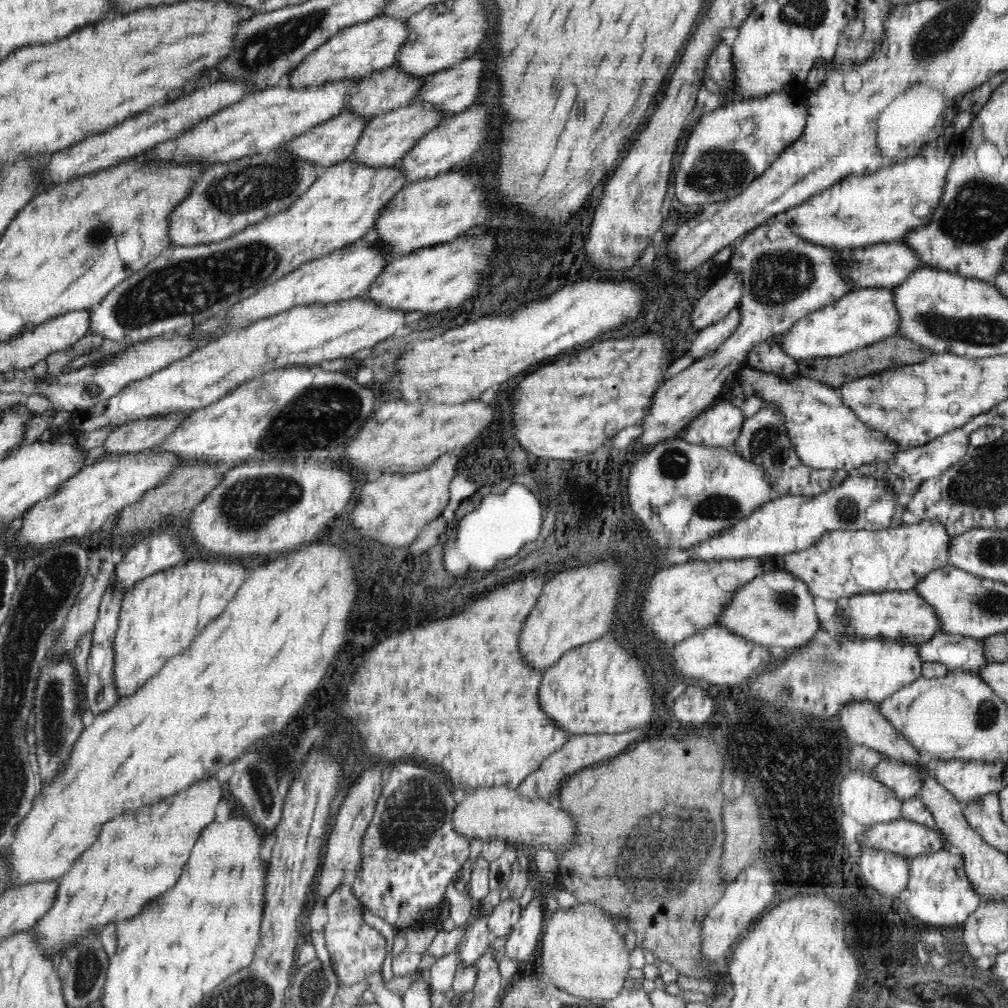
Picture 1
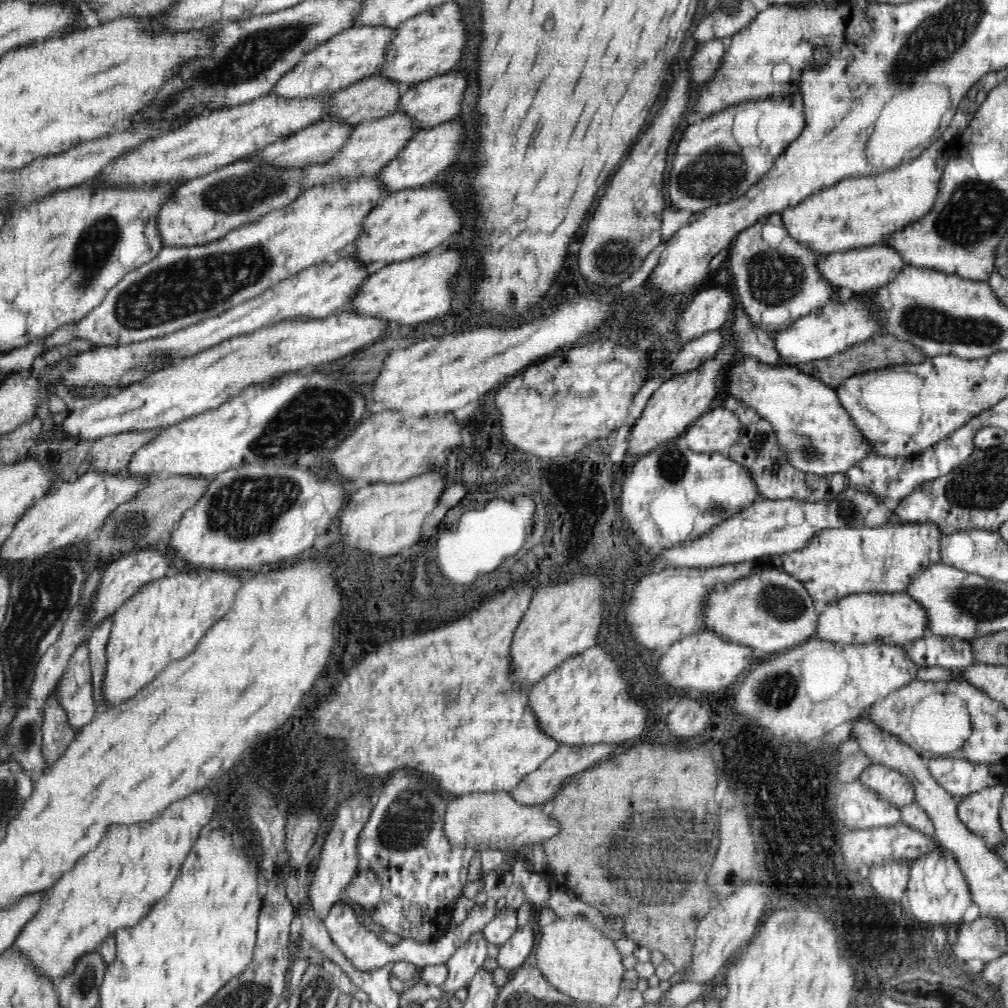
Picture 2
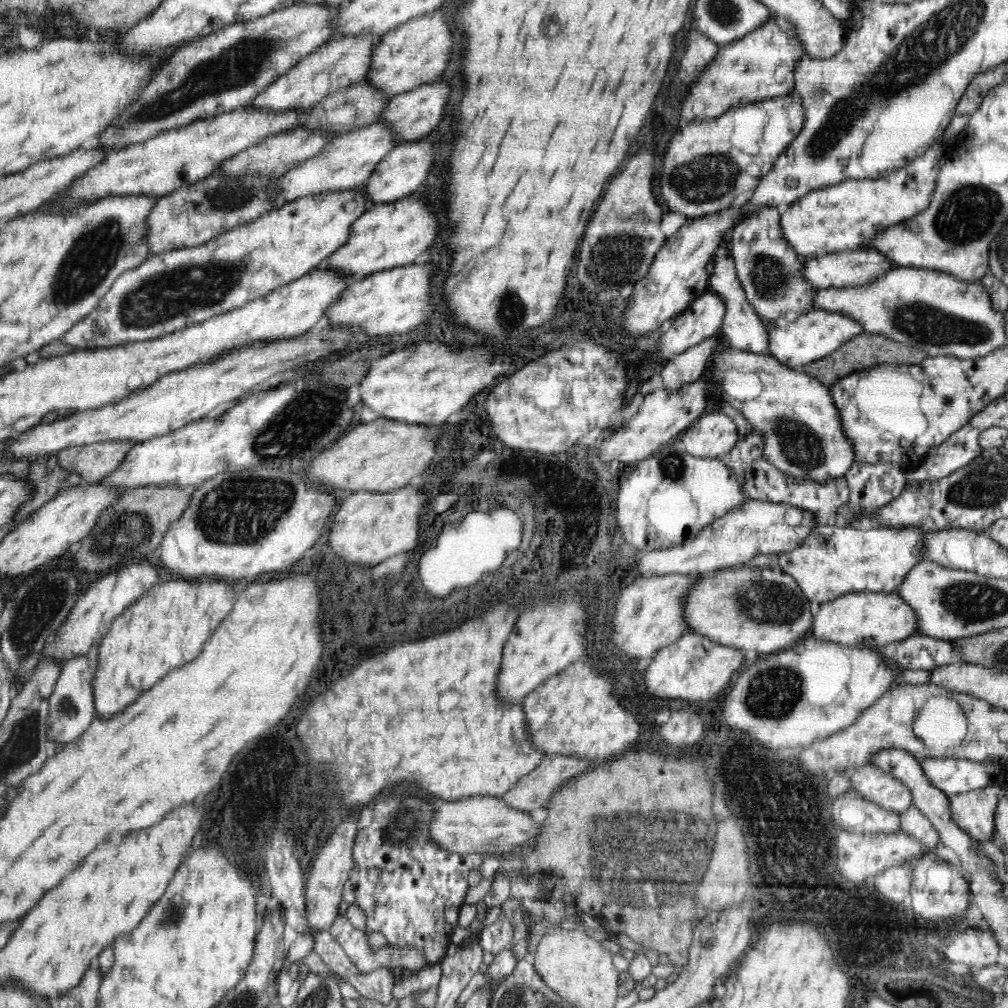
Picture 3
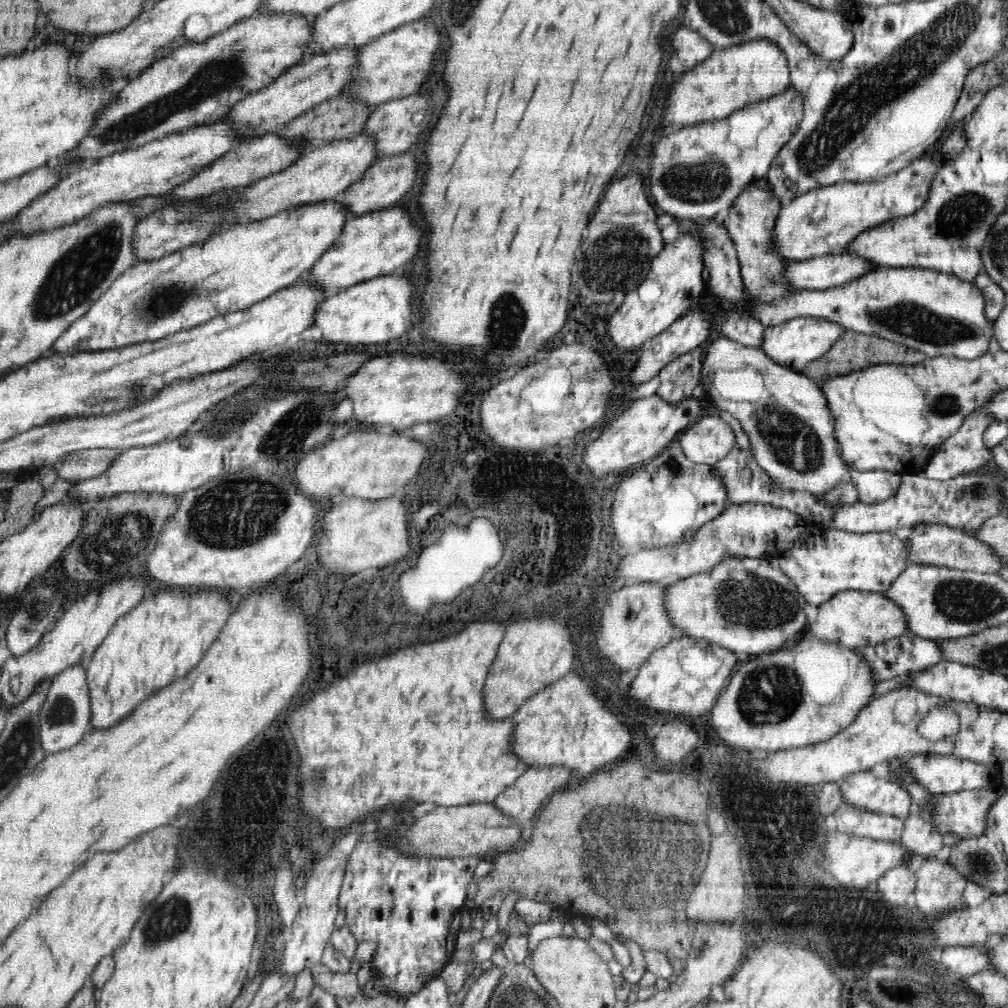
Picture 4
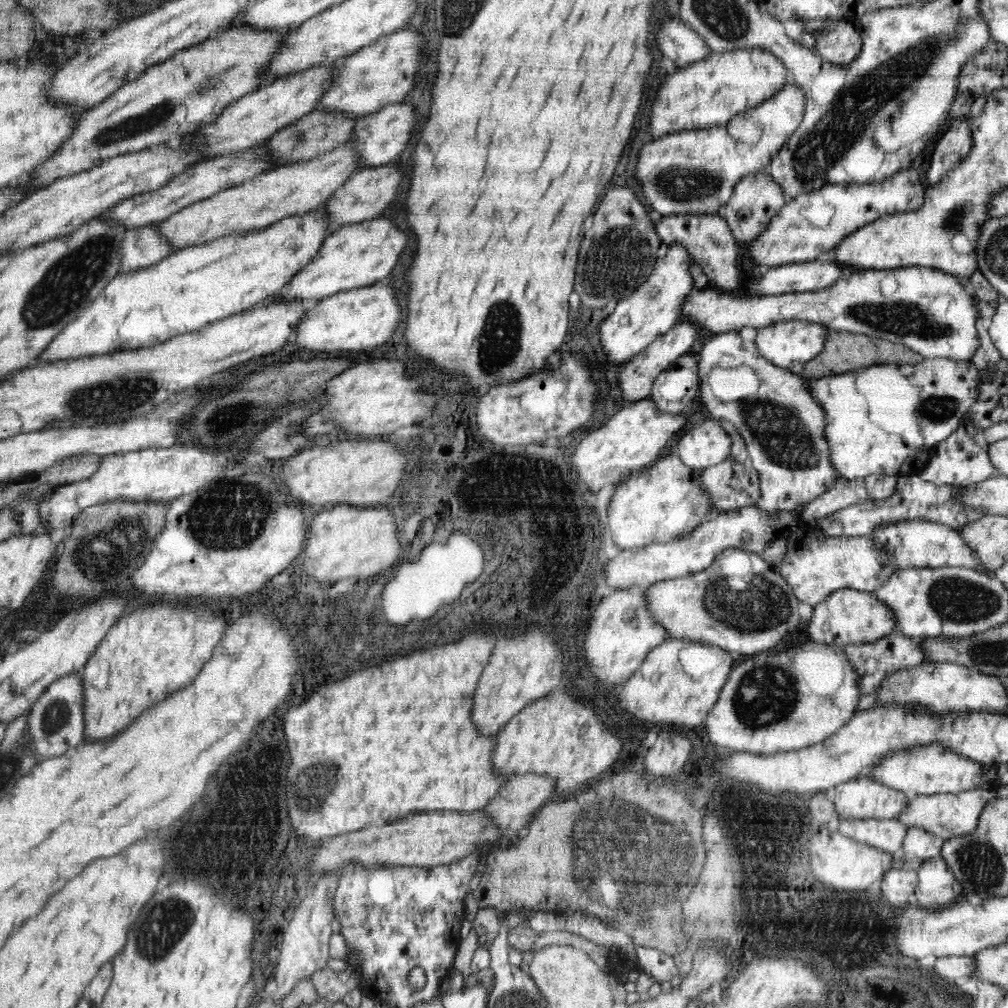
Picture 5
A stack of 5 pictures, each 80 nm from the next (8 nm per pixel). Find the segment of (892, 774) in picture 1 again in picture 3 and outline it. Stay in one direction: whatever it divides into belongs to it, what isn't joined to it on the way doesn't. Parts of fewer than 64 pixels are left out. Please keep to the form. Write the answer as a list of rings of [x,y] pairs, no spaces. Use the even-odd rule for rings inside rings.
[[[866,764],[850,774],[850,790],[883,810],[897,814],[913,805],[910,789],[876,765]]]

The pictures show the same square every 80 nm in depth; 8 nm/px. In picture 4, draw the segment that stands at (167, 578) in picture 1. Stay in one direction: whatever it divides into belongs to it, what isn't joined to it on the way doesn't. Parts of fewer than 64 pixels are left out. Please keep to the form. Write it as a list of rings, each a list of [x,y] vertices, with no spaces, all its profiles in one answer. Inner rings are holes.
[[[166,591],[147,596],[130,612],[121,616],[106,638],[86,661],[87,690],[90,695],[90,726],[93,730],[106,730],[120,724],[136,710],[138,704],[150,694],[164,688],[173,680],[184,678],[202,660],[210,644],[216,640],[230,616],[230,602],[226,596],[212,591],[197,591],[192,595],[182,591]]]

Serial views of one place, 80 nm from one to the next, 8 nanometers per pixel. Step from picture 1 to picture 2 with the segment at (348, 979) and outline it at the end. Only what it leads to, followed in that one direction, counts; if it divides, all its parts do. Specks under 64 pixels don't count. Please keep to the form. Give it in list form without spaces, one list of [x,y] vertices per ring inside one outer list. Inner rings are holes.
[[[488,897],[484,904],[474,906],[468,913],[467,919],[462,924],[459,924],[454,931],[444,934],[443,940],[438,940],[434,944],[423,945],[414,939],[402,939],[397,945],[388,945],[382,941],[374,931],[365,927],[358,921],[358,916],[352,909],[351,902],[346,898],[339,900],[338,904],[334,905],[326,917],[325,927],[329,932],[331,941],[337,946],[337,949],[343,953],[346,960],[349,960],[356,970],[362,972],[370,972],[374,969],[382,968],[386,965],[392,965],[394,962],[416,962],[416,968],[425,967],[433,964],[446,963],[452,955],[464,944],[468,937],[474,932],[482,931],[483,928],[494,918],[496,914],[496,901]]]

